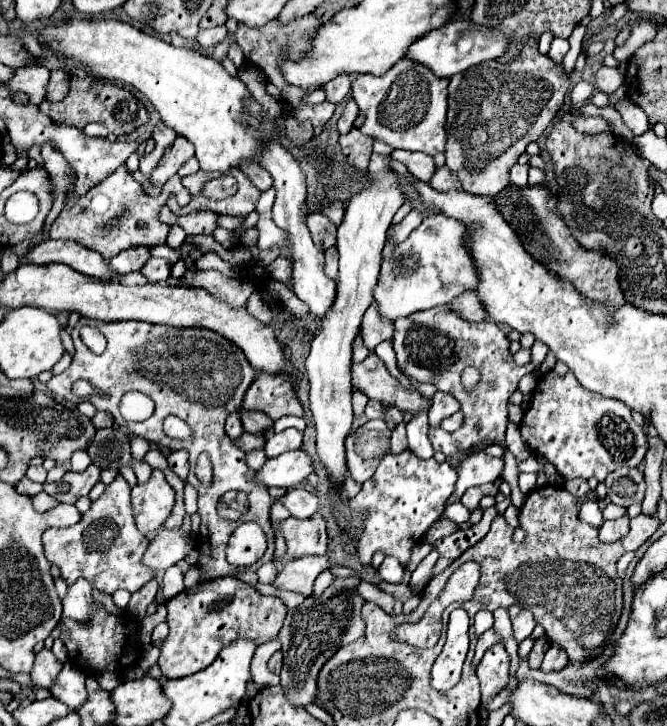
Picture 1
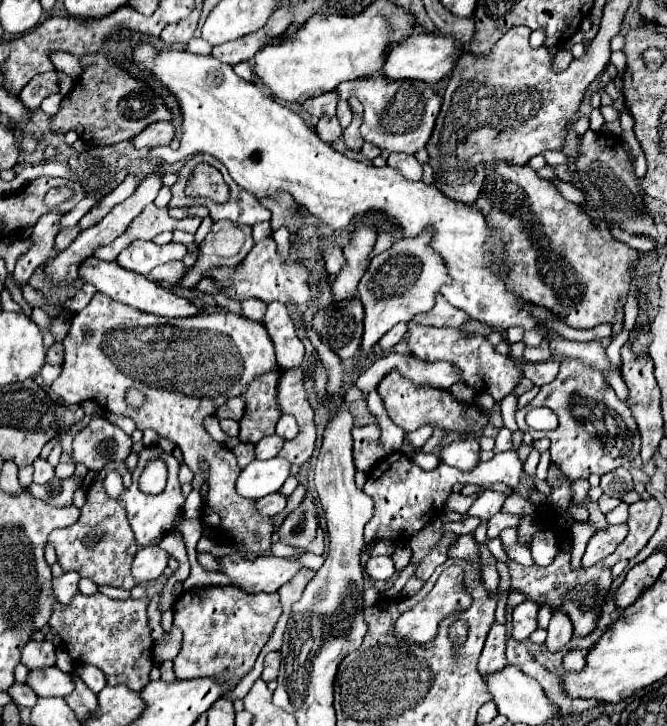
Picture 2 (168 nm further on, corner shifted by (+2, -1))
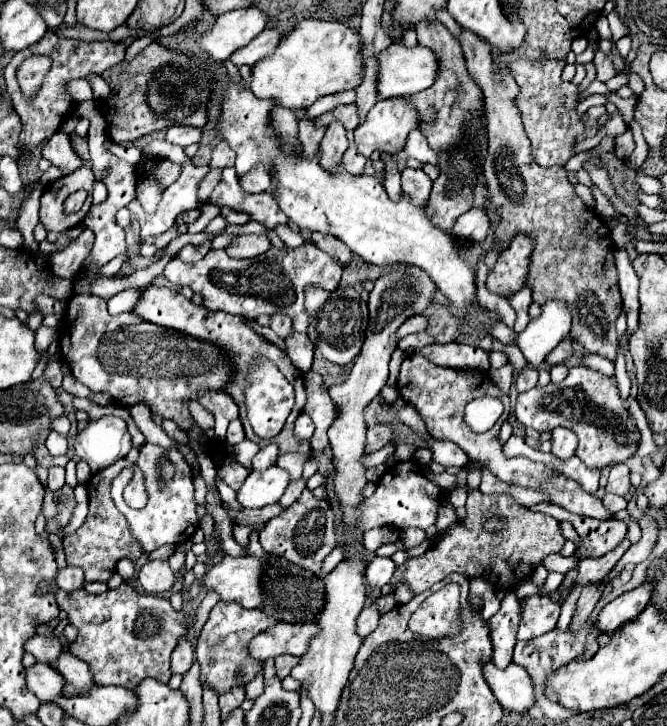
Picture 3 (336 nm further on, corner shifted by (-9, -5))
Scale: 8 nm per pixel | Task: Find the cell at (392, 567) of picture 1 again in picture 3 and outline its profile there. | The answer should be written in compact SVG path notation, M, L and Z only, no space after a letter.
M372 558L368 564L366 564L366 584L368 586L374 586L374 588L382 588L384 584L390 582L392 574L396 570L396 564L390 560L390 558Z

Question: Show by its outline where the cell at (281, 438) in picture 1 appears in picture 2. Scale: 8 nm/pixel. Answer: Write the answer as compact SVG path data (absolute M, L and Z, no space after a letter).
M277 434L267 436L267 438L263 438L263 440L259 440L259 442L255 444L255 456L257 456L259 460L275 458L275 456L279 454L279 450L283 448L283 444L285 444L285 438L279 438Z

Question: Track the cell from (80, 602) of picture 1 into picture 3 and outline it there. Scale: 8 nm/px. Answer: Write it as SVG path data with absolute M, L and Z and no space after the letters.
M66 566L66 568L60 568L58 574L56 574L56 584L66 590L66 592L74 592L78 588L82 588L84 584L84 574L80 568L74 568L74 566Z

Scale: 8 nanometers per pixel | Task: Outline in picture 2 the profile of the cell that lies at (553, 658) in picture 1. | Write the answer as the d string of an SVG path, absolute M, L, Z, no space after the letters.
M553 612L553 618L549 622L549 628L547 628L547 650L561 650L567 646L567 642L571 640L573 636L573 626L571 626L571 620L567 618L567 614L563 612Z

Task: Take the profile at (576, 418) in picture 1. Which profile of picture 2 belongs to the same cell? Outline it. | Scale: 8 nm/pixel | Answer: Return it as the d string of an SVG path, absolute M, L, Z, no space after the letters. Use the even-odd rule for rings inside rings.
M577 360L561 362L557 378L551 384L541 386L539 394L523 410L517 410L517 424L525 434L531 434L533 440L551 440L551 462L555 462L571 482L579 478L589 478L591 474L603 476L631 462L635 456L639 456L641 450L639 428L629 406L615 396L613 388L603 380L597 370L581 366L581 362ZM539 406L547 406L557 414L559 426L555 430L537 432L527 428L527 412Z

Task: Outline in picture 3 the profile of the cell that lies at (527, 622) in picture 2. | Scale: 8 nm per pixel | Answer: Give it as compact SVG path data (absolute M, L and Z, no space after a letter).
M536 594L522 600L522 614L520 614L520 628L518 640L536 638L552 628L556 628L560 616L560 604L552 602L548 596Z

